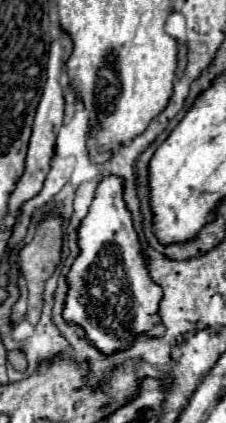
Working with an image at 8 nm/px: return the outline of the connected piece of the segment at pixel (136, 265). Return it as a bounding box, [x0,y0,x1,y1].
[63,176,165,354]

